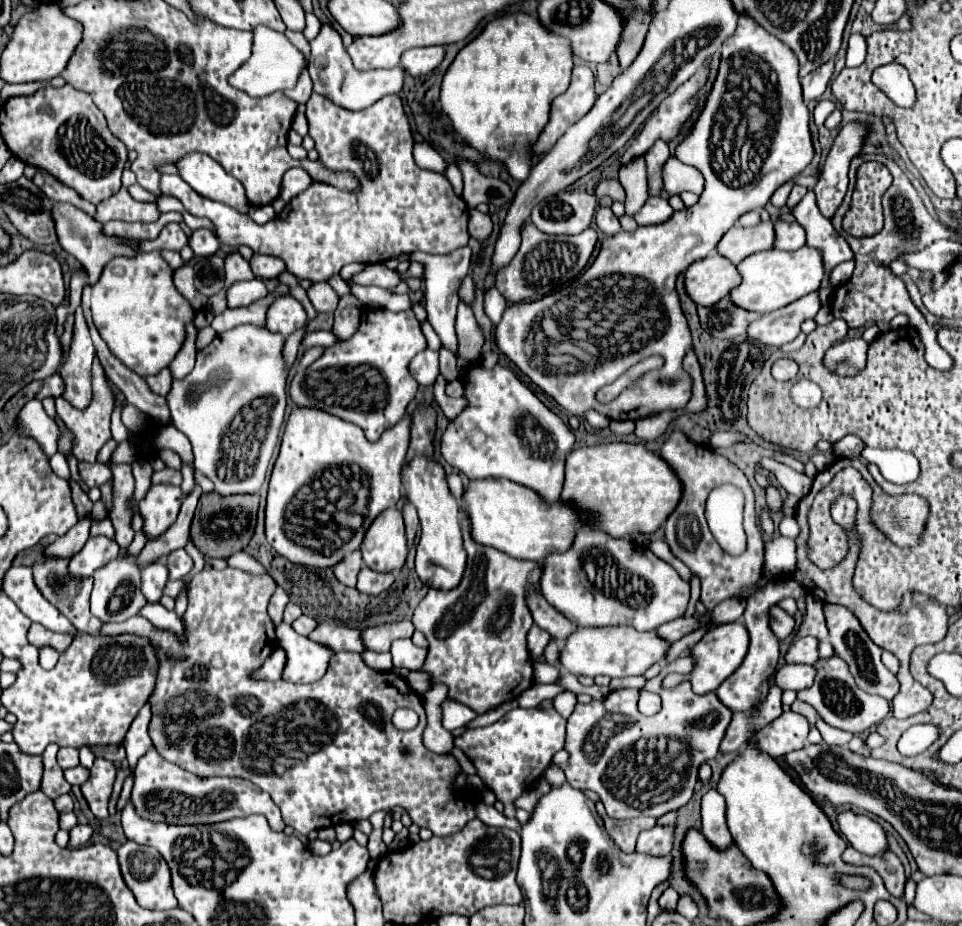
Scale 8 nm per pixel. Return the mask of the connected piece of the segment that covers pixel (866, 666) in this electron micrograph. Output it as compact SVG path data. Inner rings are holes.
M825 604L823 608L825 608L823 612L827 618L827 628L829 628L829 636L831 636L831 644L835 648L835 654L849 664L849 670L851 670L857 686L869 694L879 694L887 700L893 700L893 696L899 690L899 682L897 682L895 674L891 674L883 666L883 662L881 662L883 650L867 636L867 632L861 628L855 614L851 614L847 608L837 606L837 604Z

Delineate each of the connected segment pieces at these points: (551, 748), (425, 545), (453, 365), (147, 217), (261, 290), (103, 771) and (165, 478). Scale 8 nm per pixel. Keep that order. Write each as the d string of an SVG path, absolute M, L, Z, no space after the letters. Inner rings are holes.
M513 708L495 724L467 730L455 738L455 746L473 762L485 788L489 788L503 804L503 816L507 818L515 818L515 800L529 788L529 784L533 784L533 780L541 778L551 764L553 754L563 748L563 742L565 720L555 710L539 712L537 708Z
M415 458L409 466L403 468L403 490L407 500L411 500L413 506L417 508L421 520L421 538L415 556L417 576L429 588L443 588L443 590L455 588L465 572L467 552L463 548L463 538L461 538L459 502L449 494L441 464L431 462L427 458Z
M441 346L439 358L441 358L441 374L443 374L449 382L455 380L455 378L457 378L457 358L455 358L455 354L453 354L449 348Z
M121 186L117 194L113 194L109 200L103 200L97 204L97 216L99 222L109 220L125 220L125 222L155 222L159 218L159 208L155 202L137 202L129 196L127 188Z
M254 278L251 281L235 282L229 292L227 292L227 304L229 308L237 308L237 306L249 306L255 300L265 298L269 292L265 288L265 284Z
M97 758L95 764L91 766L91 776L89 780L81 786L81 792L91 808L91 812L97 818L107 818L107 802L113 790L113 782L115 782L117 769L109 760L101 760Z
M165 468L165 470L161 470L161 472L155 472L155 474L153 474L153 484L157 484L157 482L169 482L169 484L179 486L179 484L183 482L183 478L181 478L181 472L179 472L179 470Z

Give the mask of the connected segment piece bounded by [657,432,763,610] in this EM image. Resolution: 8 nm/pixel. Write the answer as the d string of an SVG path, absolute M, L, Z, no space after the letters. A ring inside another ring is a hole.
M673 432L671 438L661 446L661 450L657 454L677 474L677 478L681 482L681 492L683 492L677 508L665 520L665 526L663 526L665 528L665 540L671 548L673 556L677 556L695 576L699 576L699 580L701 580L701 598L699 600L703 602L703 606L707 610L713 610L719 602L735 596L741 588L755 584L763 572L763 538L761 538L761 530L755 522L757 514L755 514L755 504L753 504L755 502L753 500L753 488L747 482L745 474L735 464L731 464L725 456L713 452L707 446L689 442L681 432ZM721 484L733 484L733 486L741 488L745 494L747 550L741 556L729 556L721 550L721 546L711 536L709 526L707 526L705 516L703 516L705 500L707 500L709 492Z

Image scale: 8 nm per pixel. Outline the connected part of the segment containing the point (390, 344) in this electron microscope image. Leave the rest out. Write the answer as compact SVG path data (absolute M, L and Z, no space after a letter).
M363 310L361 326L353 338L327 348L307 370L297 370L289 386L289 396L299 408L317 408L357 424L363 428L365 438L375 442L407 414L407 404L419 388L417 380L409 374L409 362L425 346L425 336L413 310Z

